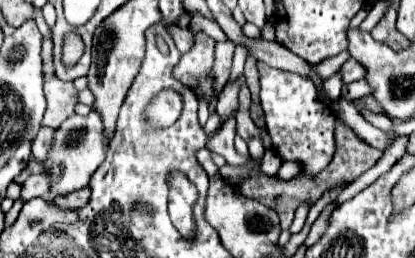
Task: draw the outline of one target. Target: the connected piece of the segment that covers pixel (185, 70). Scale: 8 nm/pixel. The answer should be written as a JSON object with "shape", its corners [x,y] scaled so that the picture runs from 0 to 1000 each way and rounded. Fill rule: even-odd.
{"shape":[[[480,132],[470,140],[465,186],[436,217],[431,248],[422,256],[422,302],[436,310],[460,349],[480,349],[494,364],[499,395],[508,395],[513,341],[508,341],[508,256],[513,256],[513,186],[518,155]]]}

